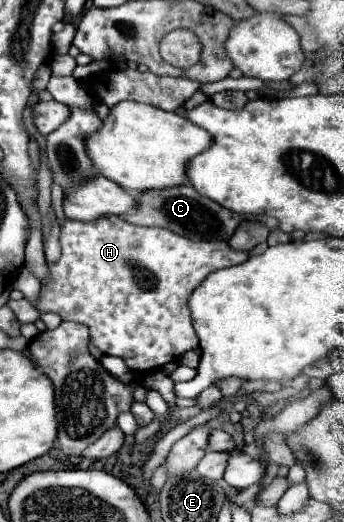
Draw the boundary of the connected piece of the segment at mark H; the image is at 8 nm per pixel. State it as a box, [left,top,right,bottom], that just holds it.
[39,216,247,372]

